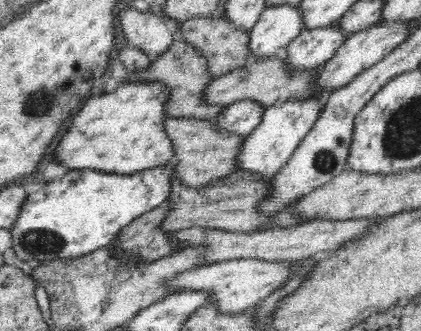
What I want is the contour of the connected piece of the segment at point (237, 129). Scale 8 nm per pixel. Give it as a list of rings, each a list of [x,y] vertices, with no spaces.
[[[239,101],[225,106],[223,112],[212,119],[212,124],[217,131],[246,137],[259,124],[265,109],[255,101]]]

